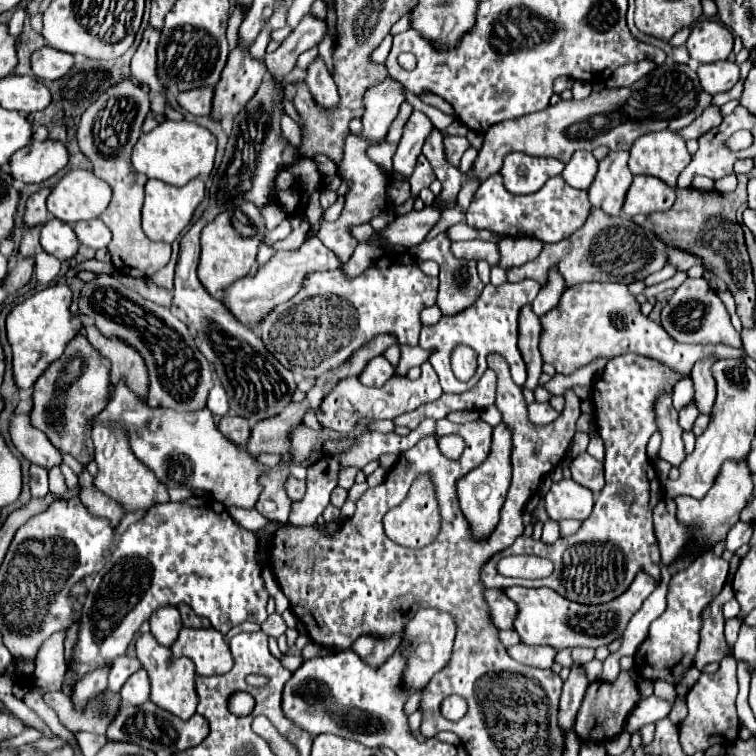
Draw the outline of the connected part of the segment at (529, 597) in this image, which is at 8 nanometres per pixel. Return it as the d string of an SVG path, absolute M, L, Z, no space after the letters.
M638 572L630 588L620 594L618 598L610 600L608 604L602 606L586 606L578 602L570 602L568 598L562 598L550 588L522 588L522 586L512 586L506 588L508 598L512 598L520 612L514 622L516 632L520 634L524 644L546 644L556 650L560 648L574 648L574 646L588 646L588 648L598 648L598 646L608 646L612 640L620 640L628 622L632 616L640 610L642 602L658 588L658 580L646 572Z

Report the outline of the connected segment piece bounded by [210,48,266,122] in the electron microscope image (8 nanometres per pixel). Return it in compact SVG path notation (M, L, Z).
M236 48L228 54L228 62L222 70L222 78L214 88L212 120L222 116L236 116L244 110L248 100L256 94L262 78L266 74L264 60L256 60L250 52Z

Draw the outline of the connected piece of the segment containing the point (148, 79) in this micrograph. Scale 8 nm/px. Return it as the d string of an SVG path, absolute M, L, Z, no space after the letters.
M148 26L144 30L142 42L132 58L132 76L136 82L142 82L144 86L148 86L150 90L158 90L164 92L162 82L156 76L156 46L160 40L160 30L154 30L152 26Z

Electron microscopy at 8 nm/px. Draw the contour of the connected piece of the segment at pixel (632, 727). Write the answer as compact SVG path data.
M652 694L650 698L640 700L640 702L634 706L634 710L630 712L624 728L632 734L632 732L636 732L638 728L642 728L644 724L658 722L660 718L666 718L668 712L670 712L670 708L672 708L672 706L670 706L668 702L664 702L664 700L660 700L660 698L656 698L656 696Z

